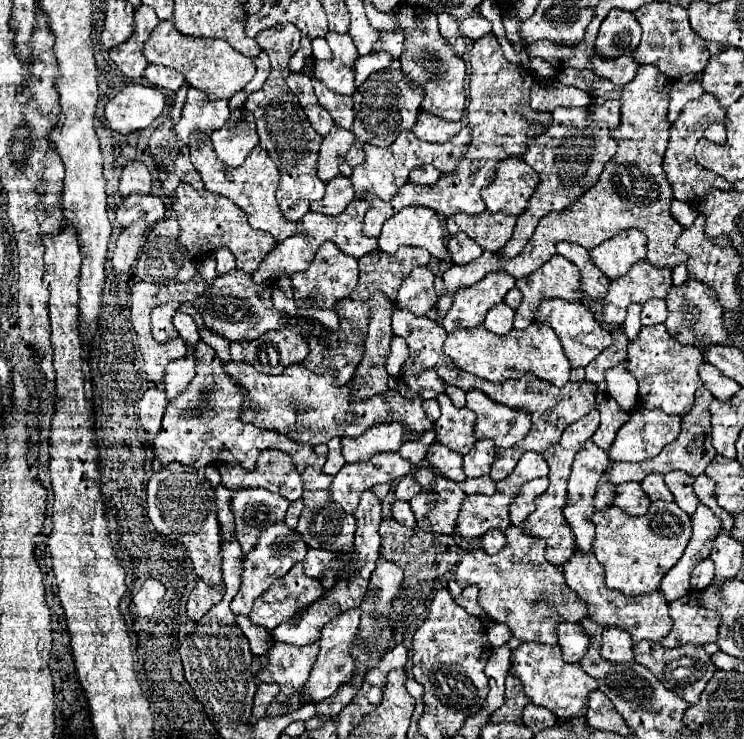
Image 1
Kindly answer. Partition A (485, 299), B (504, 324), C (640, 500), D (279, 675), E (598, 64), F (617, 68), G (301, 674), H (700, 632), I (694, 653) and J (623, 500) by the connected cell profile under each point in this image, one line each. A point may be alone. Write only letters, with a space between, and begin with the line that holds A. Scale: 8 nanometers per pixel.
A
B
C J
D G
E F
H
I

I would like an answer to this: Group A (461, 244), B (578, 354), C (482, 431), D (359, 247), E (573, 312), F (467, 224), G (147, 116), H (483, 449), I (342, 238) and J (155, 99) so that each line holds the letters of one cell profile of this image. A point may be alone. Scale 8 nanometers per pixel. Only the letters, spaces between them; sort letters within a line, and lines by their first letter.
A
B E
C
D I
F
G J
H

